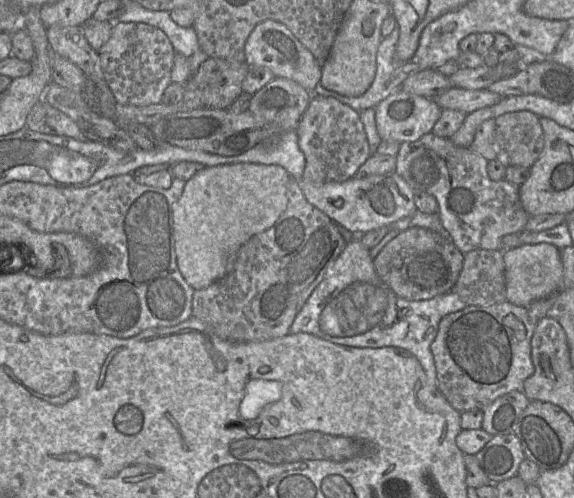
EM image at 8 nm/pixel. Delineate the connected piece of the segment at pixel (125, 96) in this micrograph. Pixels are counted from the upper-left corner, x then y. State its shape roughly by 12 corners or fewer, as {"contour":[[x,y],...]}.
{"contour":[[115,23],[97,51],[117,103],[161,103],[175,50],[160,29]]}

